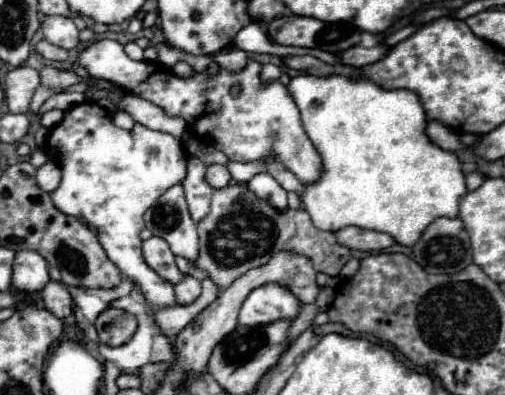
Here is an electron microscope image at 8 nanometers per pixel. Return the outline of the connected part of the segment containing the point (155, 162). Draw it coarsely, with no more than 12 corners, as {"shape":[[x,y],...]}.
{"shape":[[83,102],[51,128],[55,208],[97,232],[149,310],[143,214],[185,178],[183,142]]}

